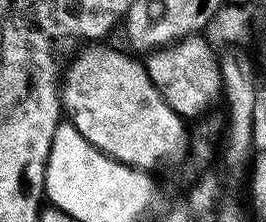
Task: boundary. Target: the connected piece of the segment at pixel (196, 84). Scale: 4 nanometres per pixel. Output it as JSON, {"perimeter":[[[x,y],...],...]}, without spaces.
{"perimeter":[[[196,34],[186,36],[166,47],[160,47],[146,53],[145,63],[147,73],[157,86],[157,90],[169,102],[169,106],[178,116],[190,118],[190,116],[206,117],[206,112],[220,103],[223,93],[222,72],[219,69],[219,56],[216,49],[211,49],[207,40]]]}

